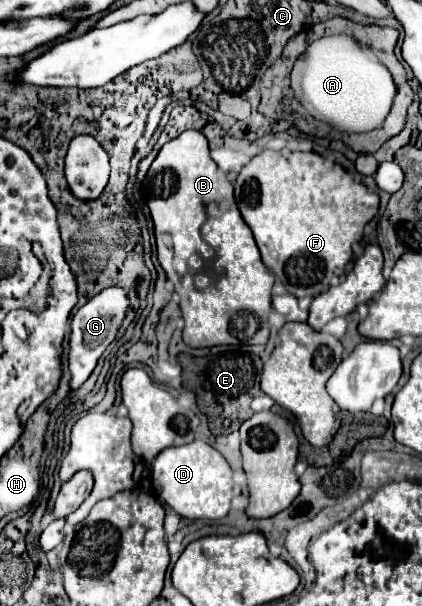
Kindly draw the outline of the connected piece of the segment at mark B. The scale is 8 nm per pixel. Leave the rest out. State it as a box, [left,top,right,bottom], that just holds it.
[148,131,274,347]

